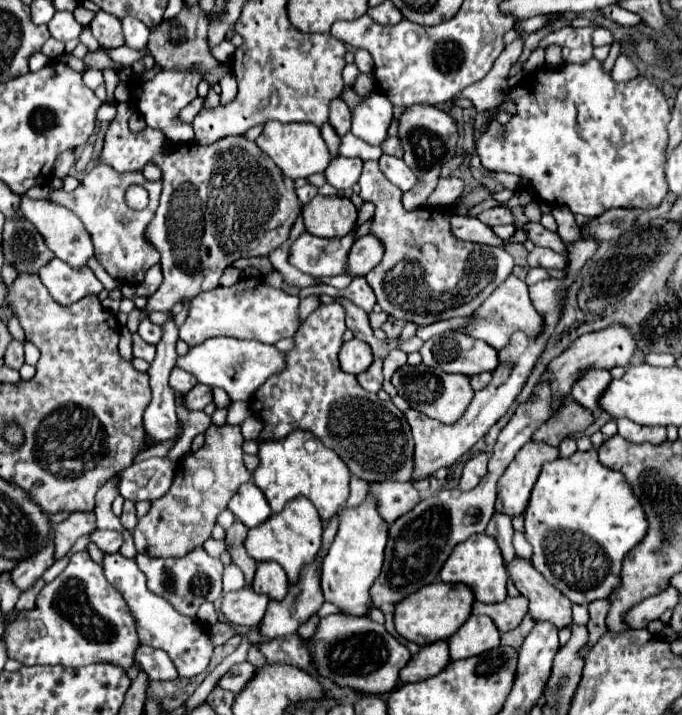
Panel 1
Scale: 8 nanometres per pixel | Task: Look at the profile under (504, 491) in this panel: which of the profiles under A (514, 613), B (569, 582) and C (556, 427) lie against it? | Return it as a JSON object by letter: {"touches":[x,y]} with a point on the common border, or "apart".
{"A":"apart","B":{"touches":[535,483]},"C":{"touches":[543,442]}}

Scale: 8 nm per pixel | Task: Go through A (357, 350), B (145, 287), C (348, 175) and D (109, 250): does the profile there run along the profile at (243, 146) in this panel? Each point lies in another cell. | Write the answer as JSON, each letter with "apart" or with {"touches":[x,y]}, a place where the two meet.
{"A":"apart","B":{"touches":[161,281]},"C":"apart","D":{"touches":[151,221]}}

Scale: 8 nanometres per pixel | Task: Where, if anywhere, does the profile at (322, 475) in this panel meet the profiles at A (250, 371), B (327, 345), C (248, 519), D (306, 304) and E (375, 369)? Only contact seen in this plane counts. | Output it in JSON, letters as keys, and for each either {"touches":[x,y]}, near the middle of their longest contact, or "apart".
{"A":"apart","B":{"touches":[318,439]},"C":{"touches":[263,494]},"D":"apart","E":"apart"}

